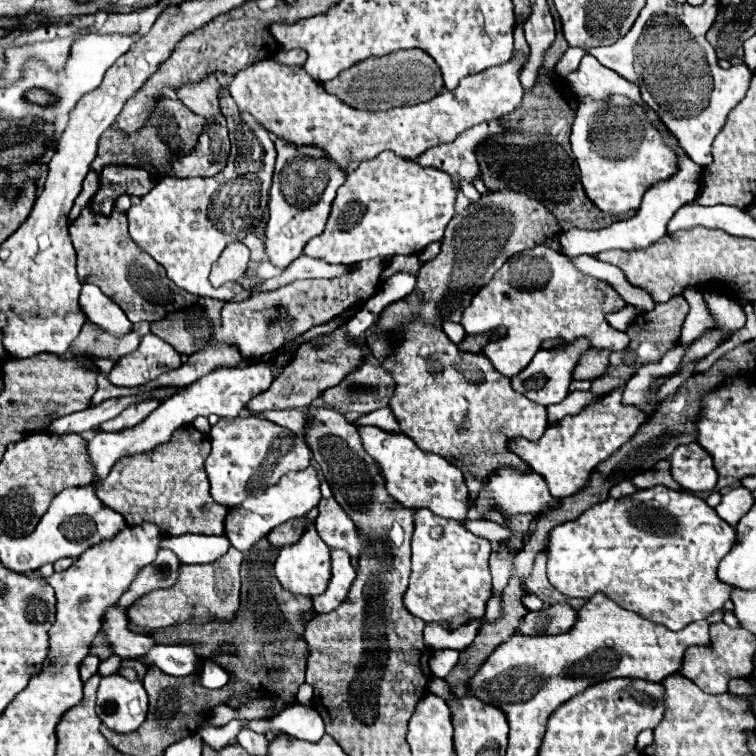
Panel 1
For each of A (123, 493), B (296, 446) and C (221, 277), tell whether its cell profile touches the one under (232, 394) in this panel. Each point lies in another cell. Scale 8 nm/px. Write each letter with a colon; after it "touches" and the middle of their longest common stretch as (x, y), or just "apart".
A: touches (143, 451)
B: touches (232, 417)
C: apart

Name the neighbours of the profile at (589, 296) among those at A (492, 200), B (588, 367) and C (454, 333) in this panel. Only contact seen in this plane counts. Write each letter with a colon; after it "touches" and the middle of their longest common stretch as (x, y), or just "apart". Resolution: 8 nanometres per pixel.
A: touches (490, 280)
B: touches (601, 349)
C: touches (463, 327)

